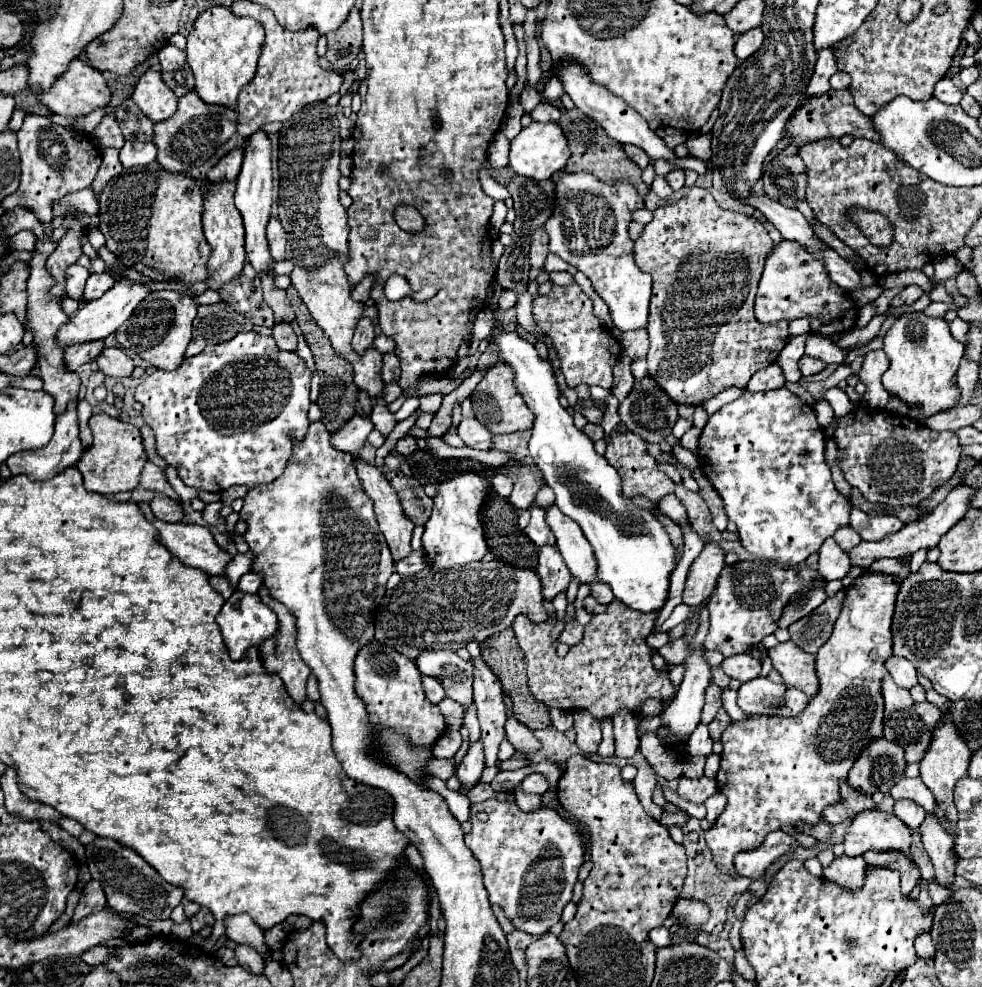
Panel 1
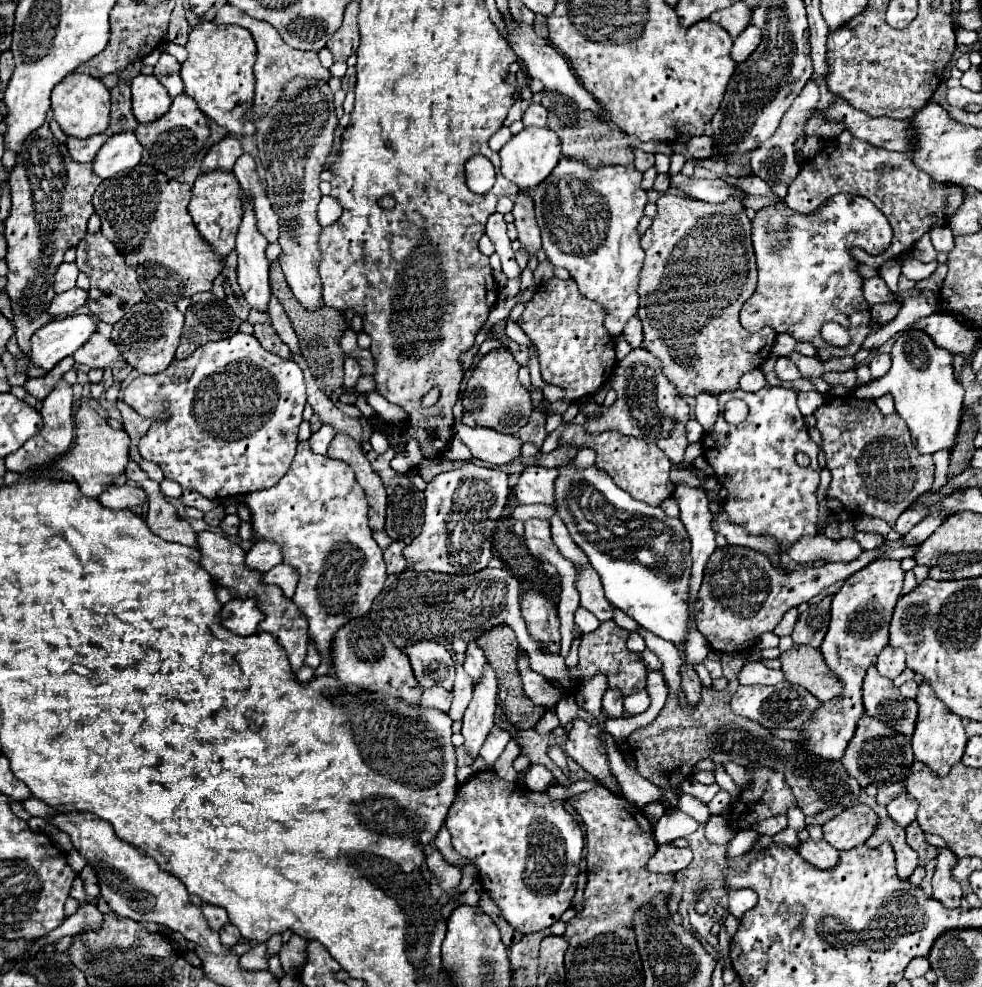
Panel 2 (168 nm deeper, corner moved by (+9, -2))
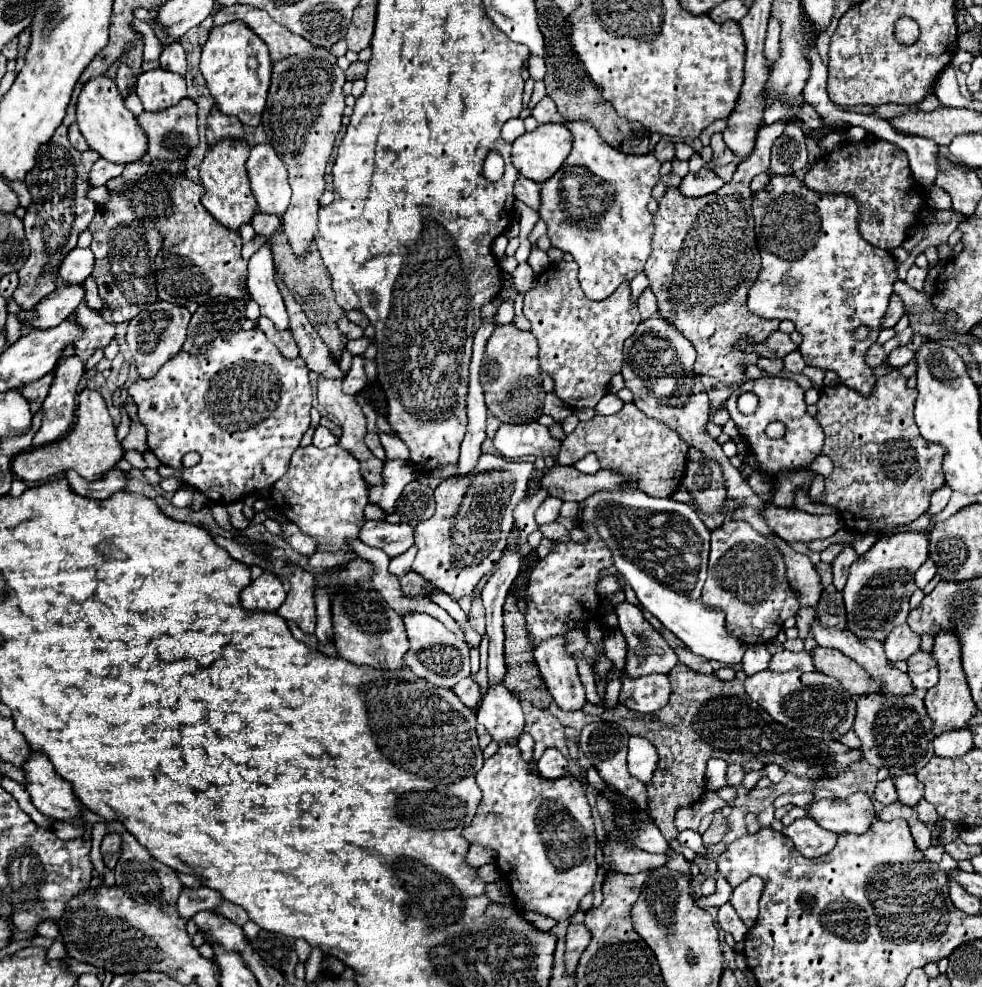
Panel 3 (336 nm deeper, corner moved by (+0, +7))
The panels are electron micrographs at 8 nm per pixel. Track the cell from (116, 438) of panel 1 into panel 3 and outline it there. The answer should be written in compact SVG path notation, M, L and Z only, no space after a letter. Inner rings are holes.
M83 389L77 395L75 423L71 431L53 443L47 443L43 447L29 447L21 451L13 459L13 471L23 481L41 481L41 479L55 477L67 469L73 469L87 481L95 481L99 479L101 473L113 469L121 457L123 457L123 449L115 437L115 425L101 393L93 389Z

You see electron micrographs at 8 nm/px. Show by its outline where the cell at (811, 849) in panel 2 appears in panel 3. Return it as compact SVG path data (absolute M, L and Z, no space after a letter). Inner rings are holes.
M809 817L793 821L781 833L789 835L791 841L795 843L795 849L803 857L809 857L809 859L827 855L835 847L835 841L837 841L835 833L831 833L827 829L819 829L819 825L815 825Z

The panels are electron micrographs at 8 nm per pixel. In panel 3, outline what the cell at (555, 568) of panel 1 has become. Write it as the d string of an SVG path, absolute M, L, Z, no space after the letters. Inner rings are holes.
M559 637L539 643L535 647L535 661L541 671L541 677L563 711L583 709L587 703L585 687L579 679L577 665L563 653L563 641Z

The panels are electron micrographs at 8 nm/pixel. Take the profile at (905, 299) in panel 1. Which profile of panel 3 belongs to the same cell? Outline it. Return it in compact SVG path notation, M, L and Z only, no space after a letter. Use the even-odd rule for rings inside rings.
M891 295L891 299L889 299L889 307L887 307L887 313L885 313L885 317L883 317L883 321L881 321L881 329L889 329L889 327L895 327L897 325L897 321L901 319L905 315L905 309L903 309L903 301L901 301L901 297L899 295Z

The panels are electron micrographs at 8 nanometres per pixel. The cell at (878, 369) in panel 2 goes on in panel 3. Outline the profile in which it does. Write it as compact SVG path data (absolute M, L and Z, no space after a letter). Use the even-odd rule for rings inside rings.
M897 347L895 351L891 351L891 355L889 355L889 365L891 367L903 367L903 365L907 365L911 359L915 357L915 353L909 349L909 347Z

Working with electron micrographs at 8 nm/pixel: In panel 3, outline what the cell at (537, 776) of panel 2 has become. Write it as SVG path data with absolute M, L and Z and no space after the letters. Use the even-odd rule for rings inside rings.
M547 749L543 753L543 757L537 761L537 769L539 769L541 777L559 779L559 777L567 775L567 759L563 757L563 753L559 749Z

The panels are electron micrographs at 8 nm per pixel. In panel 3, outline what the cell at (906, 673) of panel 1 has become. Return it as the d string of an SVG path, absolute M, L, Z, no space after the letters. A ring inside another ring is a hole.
M909 625L895 627L895 631L885 639L885 653L889 661L907 661L915 649L919 649L919 637L909 629Z

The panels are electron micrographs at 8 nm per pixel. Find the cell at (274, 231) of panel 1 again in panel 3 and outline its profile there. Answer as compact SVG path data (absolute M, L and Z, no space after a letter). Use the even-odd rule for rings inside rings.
M261 143L251 149L247 171L259 211L281 217L291 199L287 165L269 143Z

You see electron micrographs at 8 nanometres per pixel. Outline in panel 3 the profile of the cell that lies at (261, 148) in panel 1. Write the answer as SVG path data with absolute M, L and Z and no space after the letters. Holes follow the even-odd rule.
M263 245L249 259L247 289L251 299L261 307L261 315L269 317L277 329L289 329L289 317L283 305L283 297L275 285L275 267L269 245Z

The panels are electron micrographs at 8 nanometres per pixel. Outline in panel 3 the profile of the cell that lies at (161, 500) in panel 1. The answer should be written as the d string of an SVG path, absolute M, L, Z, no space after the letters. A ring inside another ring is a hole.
M109 469L103 473L101 479L97 481L85 481L83 477L79 477L75 471L67 471L65 479L69 481L69 487L83 497L91 497L91 499L107 499L113 493L125 489L125 473L121 469Z

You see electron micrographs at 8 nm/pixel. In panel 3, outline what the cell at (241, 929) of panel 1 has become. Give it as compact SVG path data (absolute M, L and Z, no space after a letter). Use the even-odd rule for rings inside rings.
M183 887L179 899L177 899L177 909L181 913L181 917L191 919L195 913L199 911L209 911L215 909L215 905L219 905L223 899L219 897L219 893L207 889L207 887L199 887L199 889L189 889Z

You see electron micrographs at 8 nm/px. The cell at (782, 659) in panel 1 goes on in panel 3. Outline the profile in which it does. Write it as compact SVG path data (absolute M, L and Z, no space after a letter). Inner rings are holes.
M817 647L813 653L815 667L821 673L833 675L835 679L841 681L841 685L851 693L851 695L863 695L863 693L875 693L883 687L881 681L875 681L861 665L857 665L851 657L835 651L835 649L825 649Z

